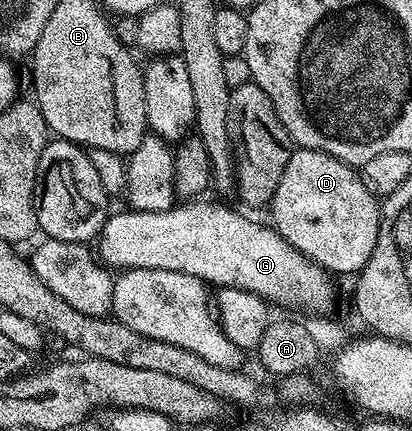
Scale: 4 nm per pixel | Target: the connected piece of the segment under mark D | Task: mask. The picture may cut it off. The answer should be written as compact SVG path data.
M293 149L282 172L282 180L270 203L270 211L272 210L270 222L276 233L281 234L298 252L302 252L333 275L359 275L370 260L380 237L381 203L372 186L364 178L363 182L356 174L359 173L353 167L347 166L342 160L326 152Z

